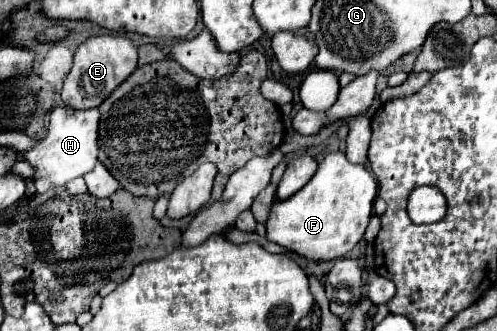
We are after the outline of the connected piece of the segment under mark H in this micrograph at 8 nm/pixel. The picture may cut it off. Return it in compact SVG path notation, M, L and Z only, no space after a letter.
M65 106L55 108L51 112L47 136L39 140L35 148L21 154L21 158L27 160L37 170L37 176L47 176L55 186L63 186L69 180L91 172L99 162L99 118L101 114L97 108L91 110L73 110Z

